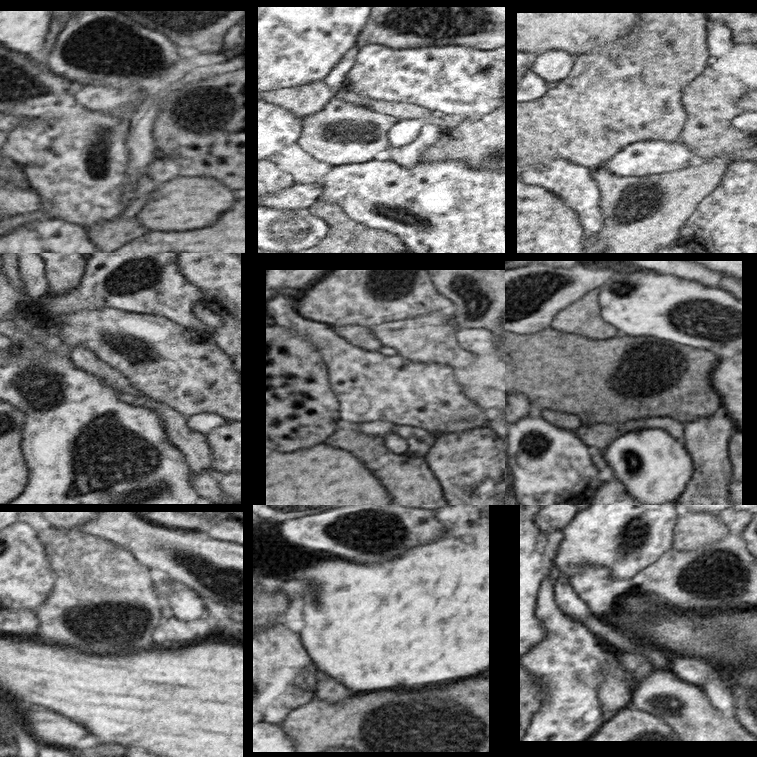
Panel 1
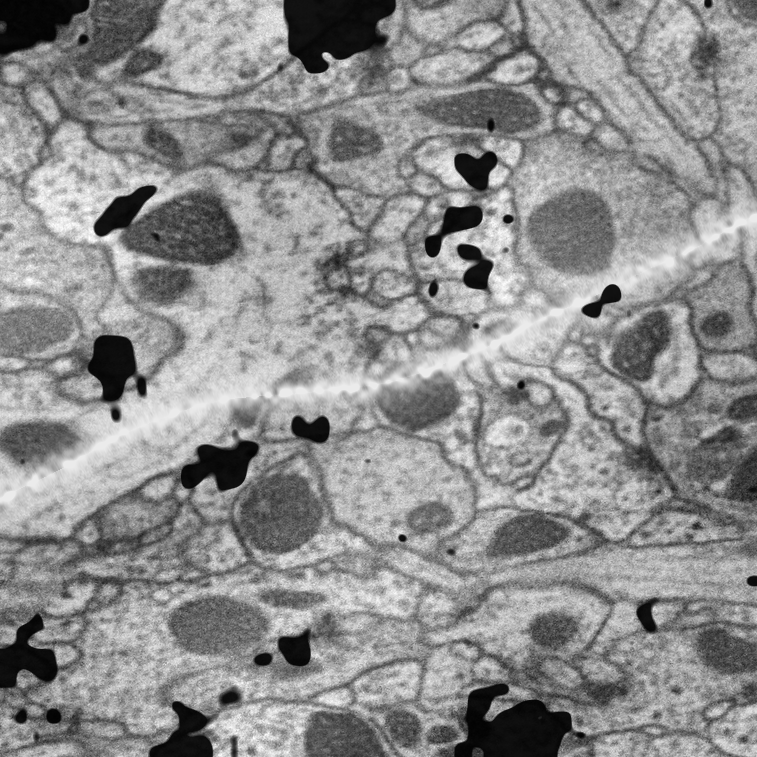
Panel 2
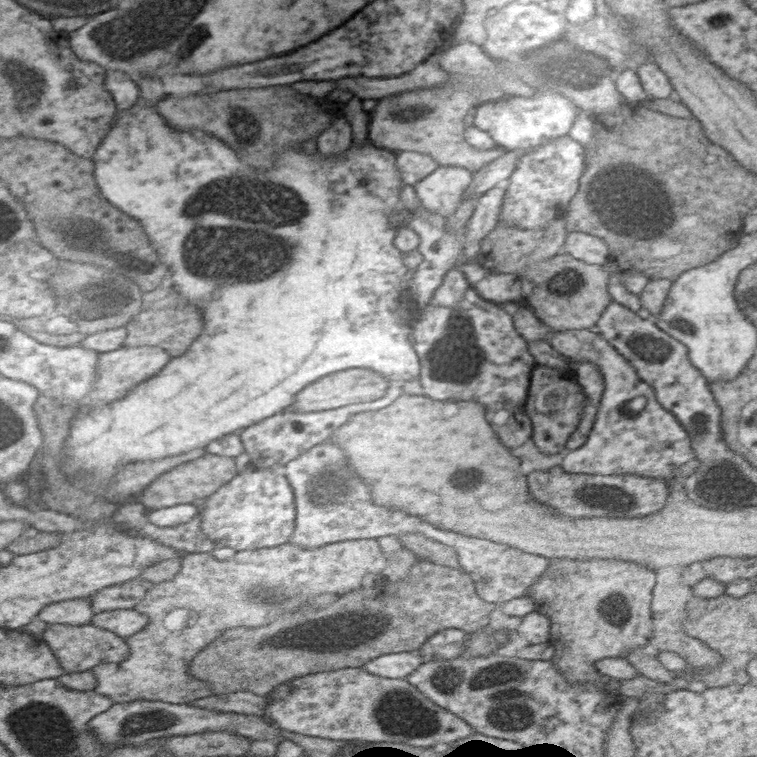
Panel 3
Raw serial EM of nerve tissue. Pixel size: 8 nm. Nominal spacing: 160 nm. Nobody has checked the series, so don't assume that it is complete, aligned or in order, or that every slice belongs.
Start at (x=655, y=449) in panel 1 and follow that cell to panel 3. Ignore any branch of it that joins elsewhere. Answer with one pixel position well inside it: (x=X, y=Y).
(x=721, y=341)

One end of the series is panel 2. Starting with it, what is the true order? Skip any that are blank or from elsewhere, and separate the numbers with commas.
2, 3, 1

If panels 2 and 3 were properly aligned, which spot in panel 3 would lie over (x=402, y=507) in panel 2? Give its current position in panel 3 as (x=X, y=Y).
(x=455, y=473)

